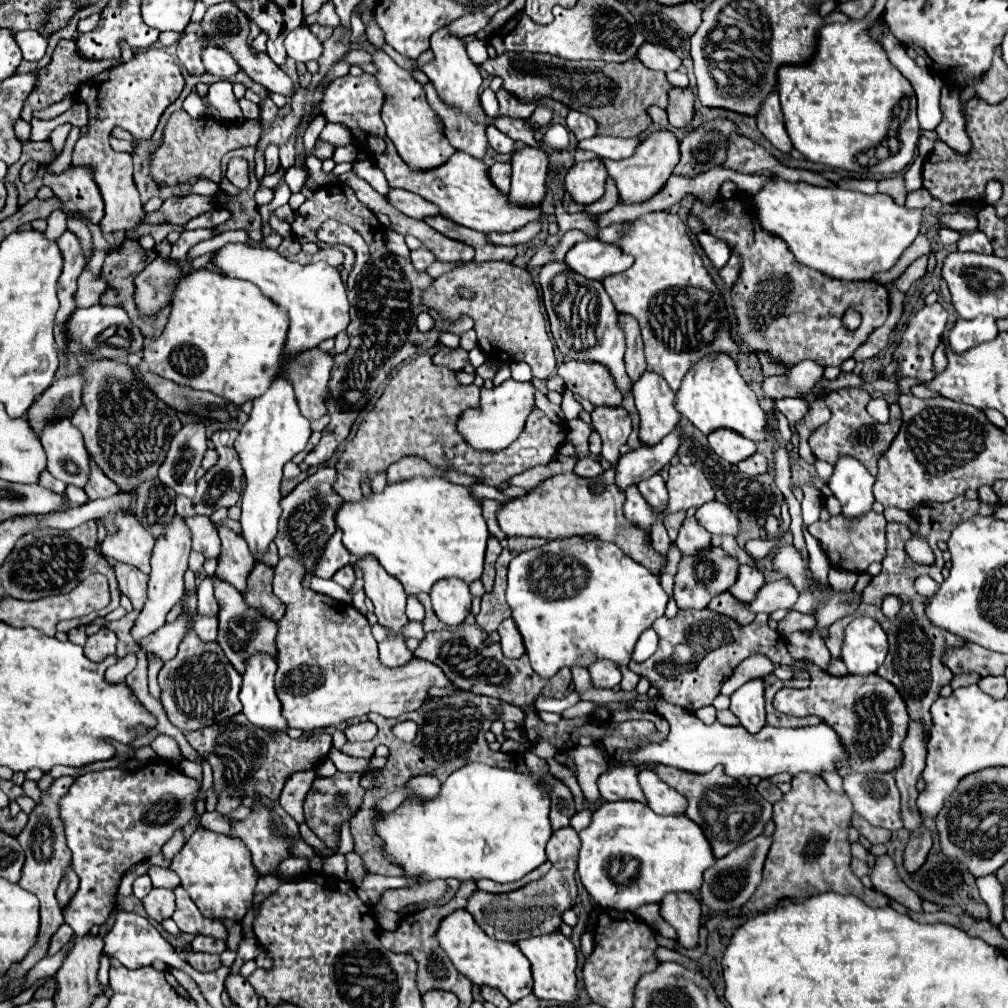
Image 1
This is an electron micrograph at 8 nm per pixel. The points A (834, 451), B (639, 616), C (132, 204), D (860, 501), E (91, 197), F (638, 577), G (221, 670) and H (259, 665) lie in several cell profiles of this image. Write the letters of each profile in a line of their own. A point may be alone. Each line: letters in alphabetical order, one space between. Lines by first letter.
A
B F
C
D
E
G
H

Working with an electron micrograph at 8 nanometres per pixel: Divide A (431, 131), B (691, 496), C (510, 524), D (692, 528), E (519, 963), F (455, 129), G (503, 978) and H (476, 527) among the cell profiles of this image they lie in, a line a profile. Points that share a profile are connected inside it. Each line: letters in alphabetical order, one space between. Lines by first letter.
A
B
C
D
E G
F
H

